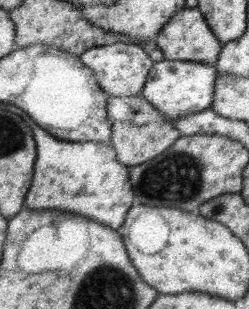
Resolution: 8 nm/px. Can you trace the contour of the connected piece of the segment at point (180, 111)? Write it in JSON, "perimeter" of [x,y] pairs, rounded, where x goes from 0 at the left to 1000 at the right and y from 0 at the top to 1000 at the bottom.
{"perimeter":[[[651,194],[627,201],[590,239],[590,265],[574,275],[566,314],[627,346],[671,388],[715,385],[739,372],[831,353],[855,324],[859,214],[755,197]]]}

